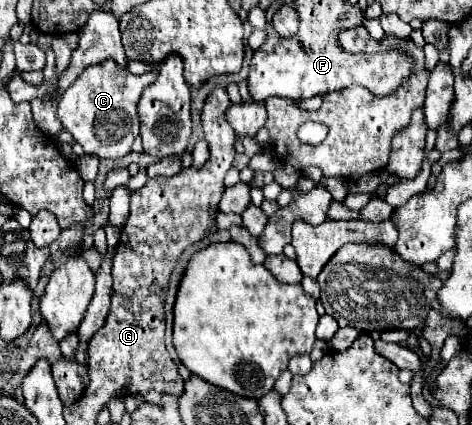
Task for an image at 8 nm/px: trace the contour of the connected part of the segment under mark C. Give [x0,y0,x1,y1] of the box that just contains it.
[57,59,157,159]

